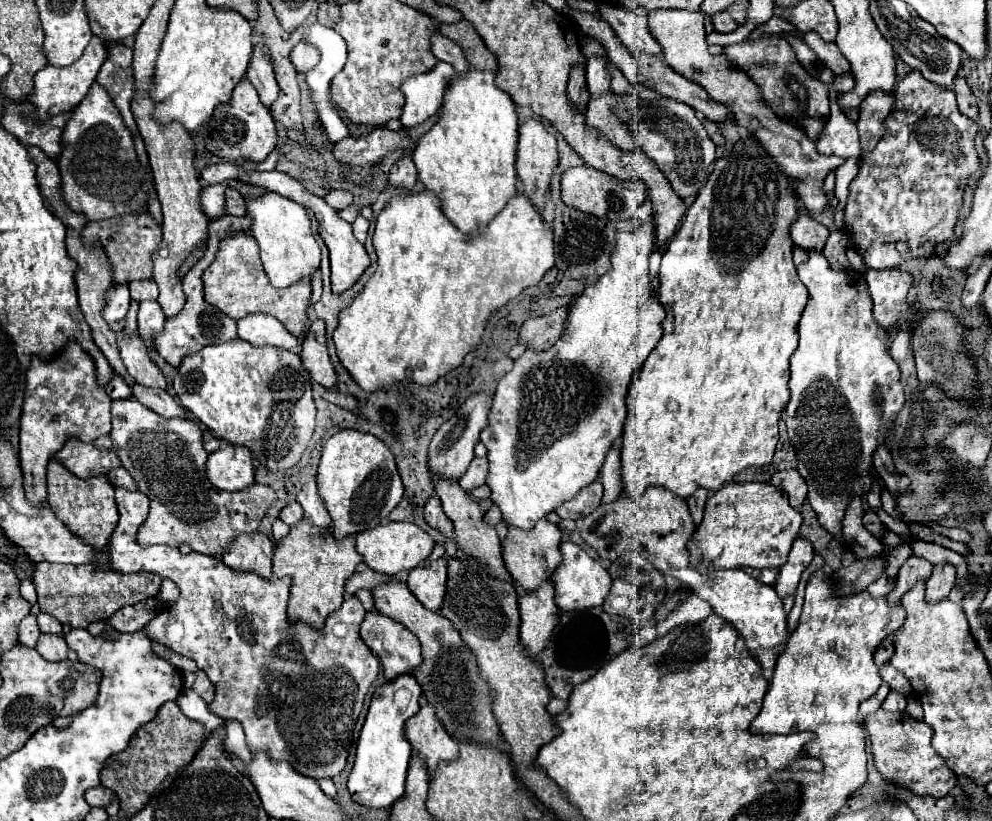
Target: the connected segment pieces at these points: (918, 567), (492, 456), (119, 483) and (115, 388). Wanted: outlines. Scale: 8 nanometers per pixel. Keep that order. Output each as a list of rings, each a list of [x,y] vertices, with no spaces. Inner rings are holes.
[[[917,555],[909,557],[909,559],[903,563],[901,571],[899,571],[895,589],[887,595],[889,607],[901,607],[901,597],[903,597],[909,589],[913,589],[913,585],[915,585],[917,581],[927,581],[927,579],[931,577],[931,569],[933,569],[933,565],[931,565],[929,561],[925,561],[925,559],[917,557]]]
[[[653,217],[643,221],[641,229],[635,233],[619,231],[611,255],[611,271],[573,301],[567,325],[553,347],[541,353],[527,349],[515,361],[515,367],[499,379],[489,425],[481,431],[481,441],[487,447],[487,485],[491,489],[491,501],[499,507],[503,523],[523,531],[533,529],[539,519],[545,519],[547,513],[571,501],[585,485],[595,481],[607,451],[621,437],[631,379],[663,337],[661,321],[665,319],[665,309],[653,299],[649,285],[649,257],[653,249]]]
[[[123,467],[109,471],[109,473],[107,473],[107,479],[109,479],[109,483],[111,483],[113,487],[125,487],[125,489],[129,489],[129,491],[135,491],[135,489],[137,489],[133,477],[131,477]]]
[[[113,373],[111,381],[107,383],[105,391],[113,397],[113,399],[123,399],[123,397],[131,397],[131,387],[125,383],[125,379],[121,379],[121,375],[117,377],[117,373]]]

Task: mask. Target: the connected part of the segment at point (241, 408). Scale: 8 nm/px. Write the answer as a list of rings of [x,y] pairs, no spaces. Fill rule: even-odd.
[[[233,339],[221,345],[209,345],[195,355],[183,359],[177,375],[173,379],[175,393],[181,405],[191,411],[217,439],[225,439],[231,445],[247,447],[253,459],[259,461],[269,471],[285,471],[301,461],[307,443],[315,431],[315,403],[311,395],[311,375],[303,367],[299,355],[261,347],[255,349],[247,341]]]

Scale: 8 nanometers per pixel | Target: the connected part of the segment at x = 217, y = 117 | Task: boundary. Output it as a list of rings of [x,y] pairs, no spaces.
[[[243,79],[235,89],[229,103],[215,109],[211,121],[209,121],[209,135],[205,137],[205,147],[223,159],[235,161],[235,159],[249,159],[253,163],[261,163],[267,159],[267,155],[277,145],[277,129],[275,121],[269,113],[269,109],[259,101],[259,95],[255,87]]]

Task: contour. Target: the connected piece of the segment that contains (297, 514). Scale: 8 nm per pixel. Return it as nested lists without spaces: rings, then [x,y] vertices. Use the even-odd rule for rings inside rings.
[[[293,501],[293,503],[289,503],[289,505],[287,505],[287,507],[281,511],[279,519],[281,519],[285,525],[289,525],[289,527],[297,525],[297,523],[303,519],[303,513],[301,513],[301,505],[297,505],[295,501]]]

